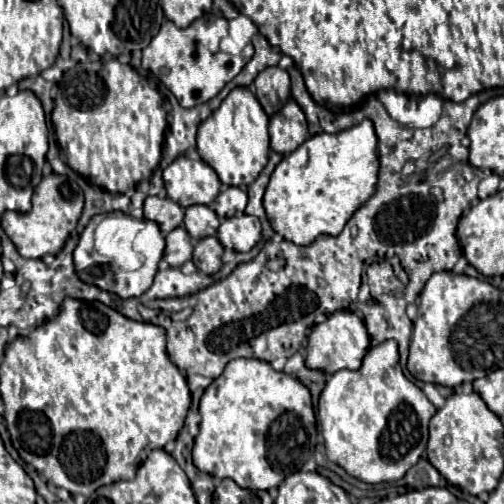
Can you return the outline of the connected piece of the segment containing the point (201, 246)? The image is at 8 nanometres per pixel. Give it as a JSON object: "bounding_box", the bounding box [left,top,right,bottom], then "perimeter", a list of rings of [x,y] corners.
{"bounding_box":[194,236,224,274],"perimeter":[[[208,236],[208,238],[202,238],[196,242],[194,246],[194,264],[198,266],[200,272],[204,274],[216,274],[222,266],[222,252],[224,252],[224,246],[218,242],[216,236]]]}

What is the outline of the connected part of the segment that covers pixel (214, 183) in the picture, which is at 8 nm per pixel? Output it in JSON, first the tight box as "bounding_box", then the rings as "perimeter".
{"bounding_box":[164,156,220,208],"perimeter":[[[178,156],[164,170],[164,184],[168,198],[178,202],[182,208],[192,204],[210,204],[220,192],[220,180],[216,172],[202,160],[190,160]]]}

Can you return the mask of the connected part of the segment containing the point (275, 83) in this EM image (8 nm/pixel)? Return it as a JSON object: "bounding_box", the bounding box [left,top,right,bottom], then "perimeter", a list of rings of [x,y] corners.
{"bounding_box":[254,66,290,116],"perimeter":[[[280,66],[262,70],[254,80],[256,98],[268,116],[274,116],[290,98],[290,76]]]}

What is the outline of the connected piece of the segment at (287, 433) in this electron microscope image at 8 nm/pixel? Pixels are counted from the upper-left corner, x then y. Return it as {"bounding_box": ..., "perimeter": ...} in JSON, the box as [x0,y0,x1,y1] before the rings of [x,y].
{"bounding_box":[194,358,316,490],"perimeter":[[[236,358],[226,370],[206,388],[200,400],[200,432],[194,438],[194,466],[210,476],[232,478],[242,488],[270,490],[288,474],[302,468],[316,446],[316,416],[310,390],[286,372],[276,372],[268,362],[254,358]]]}

